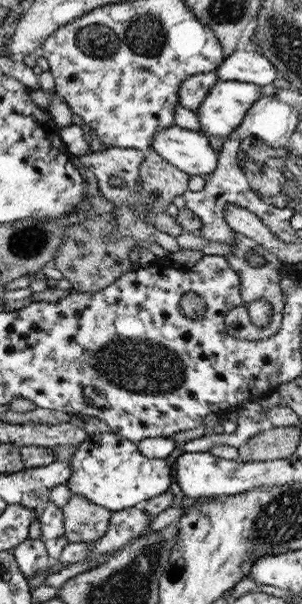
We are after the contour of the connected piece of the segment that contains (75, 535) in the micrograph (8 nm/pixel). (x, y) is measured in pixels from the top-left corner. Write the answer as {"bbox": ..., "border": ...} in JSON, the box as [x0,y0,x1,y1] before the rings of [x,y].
{"bbox":[64,493,112,542],"border":[[[73,493],[65,507],[64,528],[67,539],[75,542],[95,542],[107,533],[112,511],[91,503],[86,497]]]}

